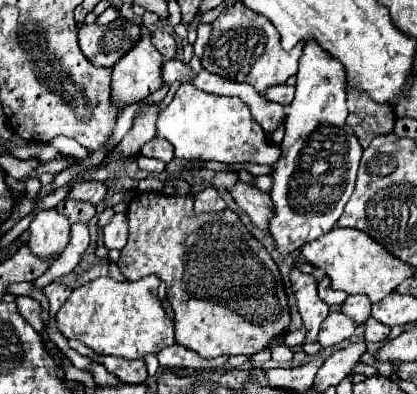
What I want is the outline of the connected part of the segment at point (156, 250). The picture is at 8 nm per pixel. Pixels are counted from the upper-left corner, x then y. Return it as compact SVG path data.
M135 193L133 199L129 201L127 207L127 219L129 219L129 239L127 245L121 249L121 259L117 261L119 271L123 273L123 277L127 281L139 281L139 277L145 275L157 275L165 285L167 285L167 299L173 307L175 313L175 341L187 349L193 349L195 353L199 353L201 357L219 357L223 353L227 355L253 355L261 349L267 347L267 343L273 337L285 335L287 327L291 323L289 317L289 307L287 307L287 295L283 289L283 281L281 281L281 273L275 265L275 261L271 259L271 255L265 251L265 247L247 231L247 227L241 223L239 215L231 209L223 209L223 211L207 211L207 213L195 213L193 211L193 195L165 195L165 193Z

